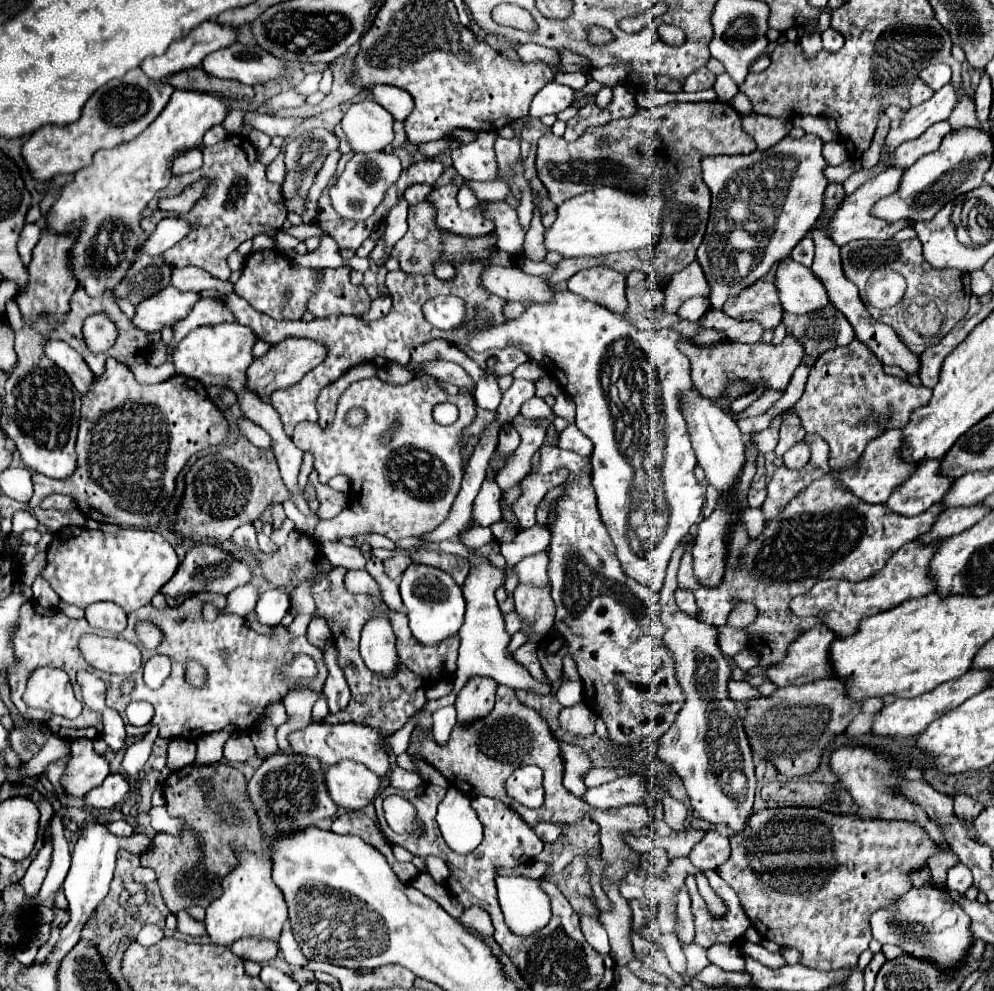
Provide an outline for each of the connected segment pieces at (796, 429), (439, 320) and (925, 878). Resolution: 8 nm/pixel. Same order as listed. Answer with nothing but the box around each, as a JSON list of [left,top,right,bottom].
[[775,414,805,458],[425,296,465,330],[913,866,933,888]]

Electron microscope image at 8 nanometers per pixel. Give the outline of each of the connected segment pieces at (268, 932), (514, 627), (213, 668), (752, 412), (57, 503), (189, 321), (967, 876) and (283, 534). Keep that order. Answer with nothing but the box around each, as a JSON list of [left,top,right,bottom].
[[205,844,287,946],[503,612,525,636],[101,592,325,740],[736,390,784,421],[41,494,77,510],[173,298,235,342],[946,862,973,894],[269,518,295,546]]

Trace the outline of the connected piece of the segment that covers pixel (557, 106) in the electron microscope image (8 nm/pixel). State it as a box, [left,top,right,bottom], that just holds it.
[529,82,571,118]

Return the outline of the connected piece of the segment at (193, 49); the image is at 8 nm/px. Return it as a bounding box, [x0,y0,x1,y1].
[141,22,237,80]

